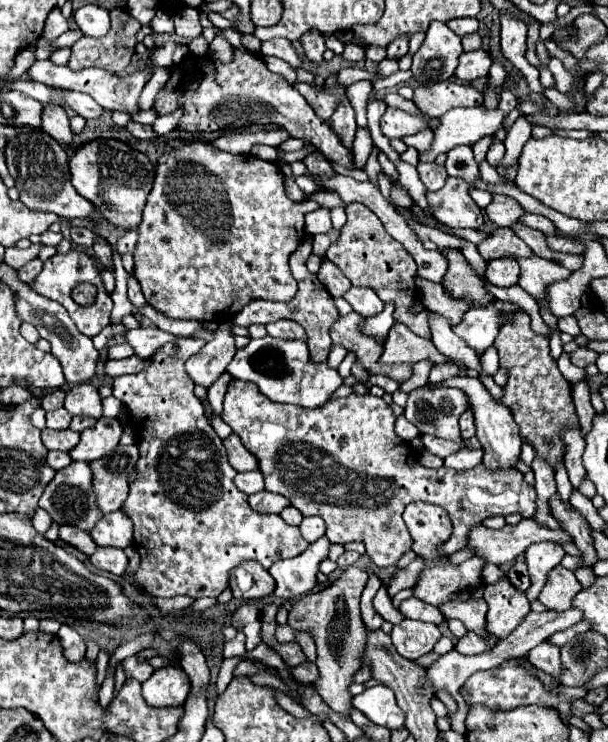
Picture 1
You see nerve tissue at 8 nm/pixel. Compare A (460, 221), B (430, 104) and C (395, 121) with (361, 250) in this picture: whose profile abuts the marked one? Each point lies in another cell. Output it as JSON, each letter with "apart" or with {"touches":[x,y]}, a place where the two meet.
{"A":"apart","B":"apart","C":"apart"}

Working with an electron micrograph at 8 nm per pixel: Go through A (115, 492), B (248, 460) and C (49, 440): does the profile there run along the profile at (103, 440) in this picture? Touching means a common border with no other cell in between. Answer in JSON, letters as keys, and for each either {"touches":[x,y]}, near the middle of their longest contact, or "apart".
{"A":{"touches":[105,455]},"B":"apart","C":{"touches":[76,444]}}

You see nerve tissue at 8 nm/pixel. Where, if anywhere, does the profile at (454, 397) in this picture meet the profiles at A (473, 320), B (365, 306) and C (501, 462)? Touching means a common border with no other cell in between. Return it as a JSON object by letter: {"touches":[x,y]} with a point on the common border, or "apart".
{"A":"apart","B":"apart","C":{"touches":[458,389]}}

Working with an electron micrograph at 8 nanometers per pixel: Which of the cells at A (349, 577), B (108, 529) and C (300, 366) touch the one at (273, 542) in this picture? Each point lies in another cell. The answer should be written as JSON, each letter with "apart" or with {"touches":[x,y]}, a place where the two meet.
{"A":"apart","B":{"touches":[131,524]},"C":"apart"}

